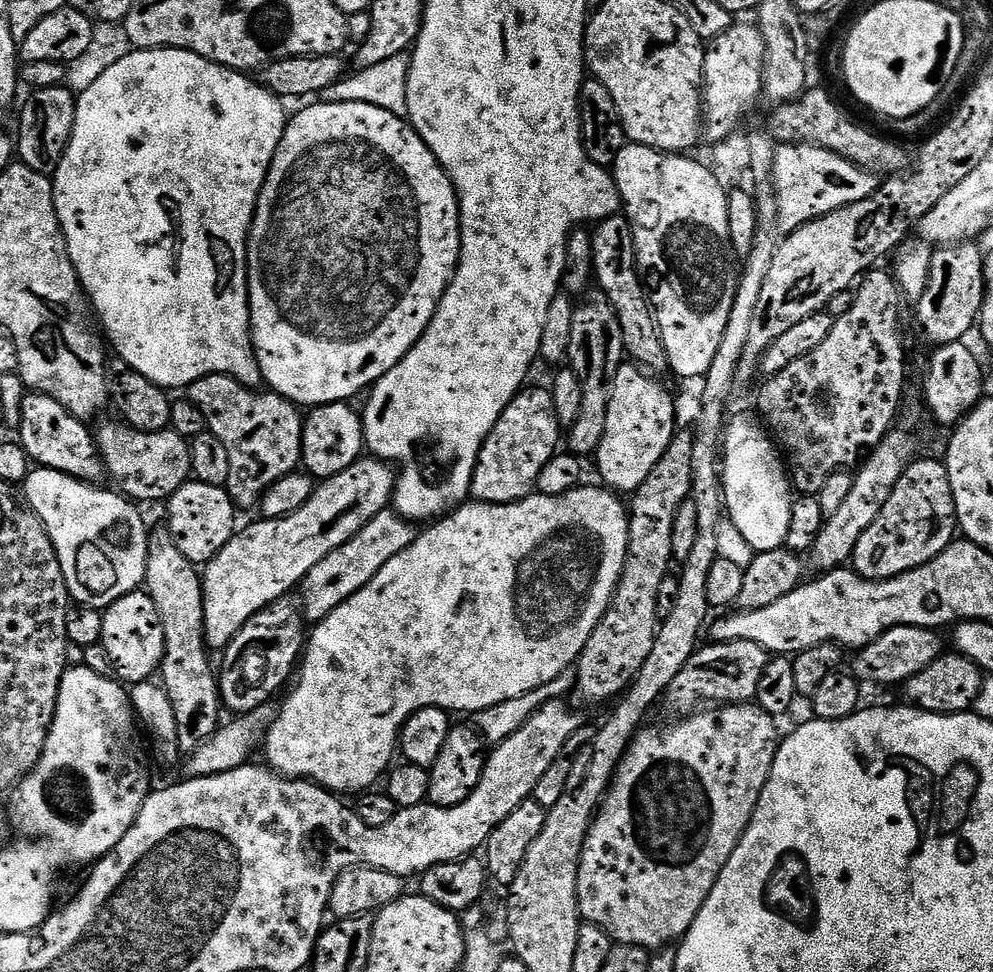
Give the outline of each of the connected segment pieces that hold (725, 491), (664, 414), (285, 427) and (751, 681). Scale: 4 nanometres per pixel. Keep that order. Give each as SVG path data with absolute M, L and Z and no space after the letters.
M748 410L741 411L727 421L722 432L722 504L726 509L727 519L738 528L742 538L755 553L785 547L784 539L790 530L790 514L794 489L787 467L780 462L754 462L754 430L748 430Z
M632 362L621 363L620 369L616 371L616 377L612 379L612 393L606 410L606 430L602 434L602 442L596 447L594 459L600 476L609 489L617 493L634 494L650 478L650 470L658 466L662 454L670 446L673 436L678 431L676 425L676 404L672 396L655 380L655 375L649 374L645 369Z
M232 376L198 378L198 382L188 385L186 396L194 402L194 406L198 406L198 410L202 410L202 414L206 414L208 431L216 435L218 442L226 446L226 454L230 454L230 478L226 491L237 509L255 509L260 503L260 497L266 490L270 490L270 486L274 486L274 482L293 475L301 467L305 417L291 400L285 400L271 390L248 388Z
M735 640L728 643L703 645L687 660L678 677L667 688L662 700L677 717L690 716L703 699L710 704L749 703L755 699L760 677L768 665L768 653L754 642Z

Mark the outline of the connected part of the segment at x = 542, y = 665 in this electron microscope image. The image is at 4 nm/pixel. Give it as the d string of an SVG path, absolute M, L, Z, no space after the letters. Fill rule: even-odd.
M577 486L557 496L533 494L513 504L465 502L455 512L437 519L431 526L425 527L428 529L425 532L421 531L417 535L416 541L406 550L402 550L402 554L390 558L390 562L386 562L386 566L382 566L382 570L378 570L378 574L370 583L362 586L362 590L358 590L350 598L346 598L346 602L342 602L342 606L335 608L325 620L319 621L313 627L316 628L313 632L311 629L302 653L302 663L298 668L298 679L295 681L296 689L285 698L284 705L282 703L279 705L276 720L268 727L268 734L262 741L262 752L268 755L267 767L271 768L273 772L280 773L281 776L311 780L312 783L319 784L320 787L328 789L333 794L345 794L344 792L363 794L375 785L372 783L380 775L383 777L389 771L390 765L393 763L393 761L391 762L392 755L396 756L398 752L401 728L416 711L420 711L424 707L438 707L452 714L456 714L456 712L475 714L490 706L498 706L498 702L510 702L510 698L518 698L530 690L538 690L546 682L554 682L559 676L565 675L580 659L590 634L598 626L596 616L604 616L606 614L604 604L609 607L612 604L608 592L612 594L616 592L612 588L612 584L615 586L620 584L620 581L616 579L616 572L624 572L624 563L628 557L628 517L630 512L625 501L623 504L620 501L623 499L607 487L584 487ZM554 528L569 528L572 538L581 535L580 528L584 532L589 532L596 539L597 546L600 547L600 561L597 564L595 561L594 571L591 573L592 585L590 590L586 590L586 594L582 596L580 608L586 606L586 612L580 618L580 622L562 630L560 634L532 634L522 618L522 612L520 612L520 592L522 592L522 588L526 588L522 582L522 570L524 570L526 562L530 562L532 558L538 556L538 552L548 548L548 534L552 534Z

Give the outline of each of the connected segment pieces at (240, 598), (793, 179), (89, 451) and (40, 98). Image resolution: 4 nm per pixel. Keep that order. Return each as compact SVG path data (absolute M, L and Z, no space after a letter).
M371 454L354 461L342 474L334 474L329 480L319 481L315 485L313 494L305 504L298 510L294 510L289 516L284 516L280 520L257 519L257 524L252 524L249 528L241 527L235 536L230 538L230 542L222 548L215 558L209 560L202 568L202 579L204 581L204 639L208 641L209 649L223 650L228 647L228 643L246 626L254 614L258 614L267 604L272 604L276 600L285 599L292 587L299 585L304 579L304 575L326 554L338 550L366 522L370 522L379 512L385 511L392 504L392 493L396 491L397 469L389 461L381 460Z
M780 144L775 149L770 165L771 176L776 183L776 208L780 214L781 228L779 231L784 234L802 227L803 224L809 224L811 220L816 220L820 216L830 214L842 206L862 202L875 194L878 187L877 173L867 172L865 168L859 168L854 162L813 144Z
M29 391L22 402L18 442L37 465L65 472L85 482L100 482L105 479L106 469L93 429L88 426L77 416L71 416L66 406L54 402L54 398Z
M67 86L37 88L31 95L24 104L24 113L20 116L18 160L30 170L51 177L58 170L72 137L78 96Z

